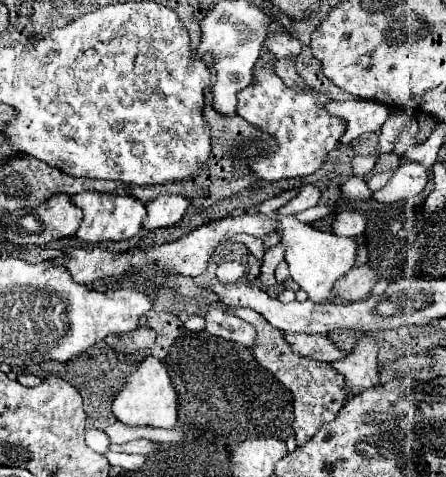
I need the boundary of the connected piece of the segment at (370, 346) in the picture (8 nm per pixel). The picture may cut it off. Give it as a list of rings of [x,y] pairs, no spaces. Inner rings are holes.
[[[360,335],[352,353],[342,361],[332,363],[332,367],[340,375],[344,375],[344,381],[348,387],[346,401],[376,385],[376,381],[378,381],[376,355],[378,355],[376,339],[370,335]]]

